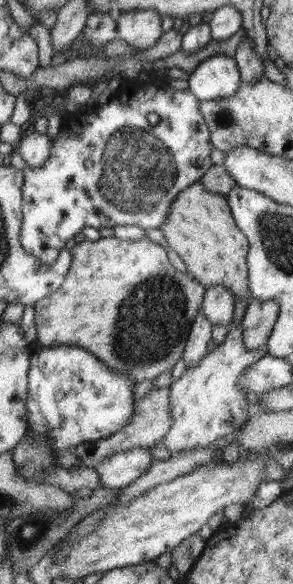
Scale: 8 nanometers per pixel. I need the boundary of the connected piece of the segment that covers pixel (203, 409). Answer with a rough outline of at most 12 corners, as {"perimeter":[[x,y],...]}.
{"perimeter":[[242,325],[170,389],[171,454],[209,447],[246,422]]}

